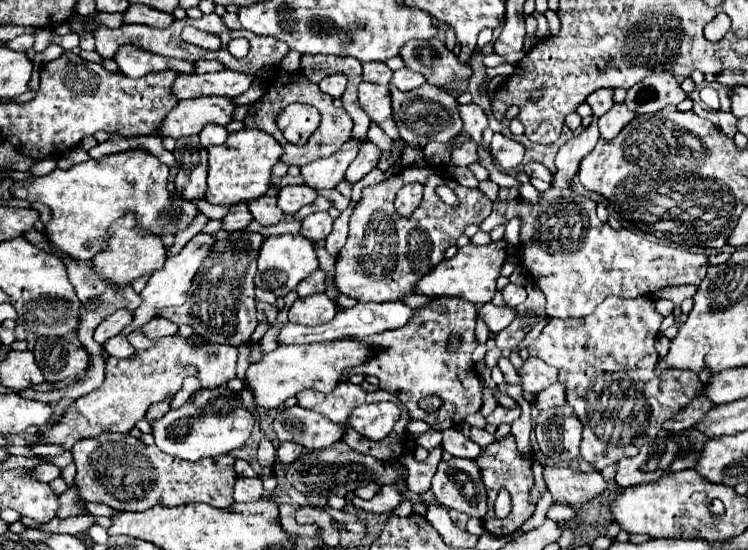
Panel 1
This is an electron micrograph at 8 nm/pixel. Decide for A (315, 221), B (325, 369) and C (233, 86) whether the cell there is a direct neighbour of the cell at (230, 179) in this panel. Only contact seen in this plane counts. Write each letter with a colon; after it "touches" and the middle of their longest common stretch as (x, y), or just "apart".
A: apart
B: apart
C: apart

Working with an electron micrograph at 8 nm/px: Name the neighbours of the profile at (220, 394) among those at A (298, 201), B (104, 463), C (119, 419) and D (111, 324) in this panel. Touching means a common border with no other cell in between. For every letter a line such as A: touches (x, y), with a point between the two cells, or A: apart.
A: apart
B: touches (194, 460)
C: touches (218, 386)
D: apart

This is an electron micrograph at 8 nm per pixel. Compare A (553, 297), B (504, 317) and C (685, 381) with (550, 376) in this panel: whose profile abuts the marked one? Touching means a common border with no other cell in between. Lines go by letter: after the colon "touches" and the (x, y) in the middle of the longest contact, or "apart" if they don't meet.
A: apart
B: apart
C: touches (548, 364)

